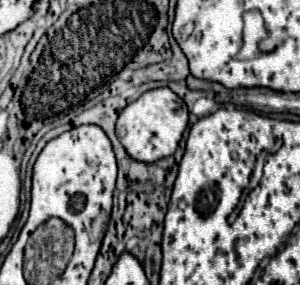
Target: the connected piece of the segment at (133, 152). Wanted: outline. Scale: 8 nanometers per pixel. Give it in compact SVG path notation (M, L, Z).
M155 88L141 94L131 102L117 120L117 138L127 150L127 154L143 164L153 164L161 158L175 154L181 136L187 128L187 106L185 102L169 88Z

